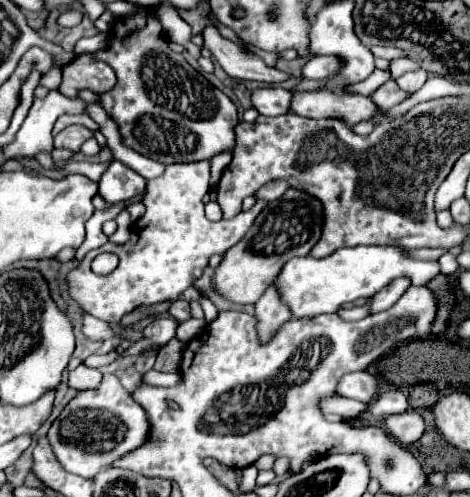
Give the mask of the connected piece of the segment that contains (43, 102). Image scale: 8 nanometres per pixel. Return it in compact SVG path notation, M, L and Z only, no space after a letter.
M50 91L46 99L34 99L34 105L24 119L14 141L2 147L4 159L34 157L38 151L52 153L52 125L64 113L84 113L86 102L64 97L60 91Z

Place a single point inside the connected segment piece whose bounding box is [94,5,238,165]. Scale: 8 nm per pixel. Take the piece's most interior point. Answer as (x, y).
(166, 111)

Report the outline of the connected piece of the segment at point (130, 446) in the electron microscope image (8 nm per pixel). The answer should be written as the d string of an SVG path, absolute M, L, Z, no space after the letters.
M104 375L102 383L92 389L92 391L80 391L60 413L60 417L52 423L50 431L48 431L48 441L52 443L52 451L58 459L58 463L62 463L62 467L68 473L92 479L102 467L112 465L116 459L122 459L124 455L128 455L128 451L134 451L136 447L142 447L144 443L148 443L150 439L150 429L152 425L148 423L148 415L144 411L144 407L140 407L132 395L120 385L116 375Z

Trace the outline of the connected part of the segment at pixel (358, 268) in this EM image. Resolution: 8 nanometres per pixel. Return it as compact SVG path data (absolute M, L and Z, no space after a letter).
M348 247L334 251L324 259L292 257L274 279L272 287L280 291L284 305L292 311L292 317L312 317L318 313L336 313L344 303L360 297L372 297L396 277L410 277L412 285L426 285L440 273L436 261L414 261L404 255L402 247Z

